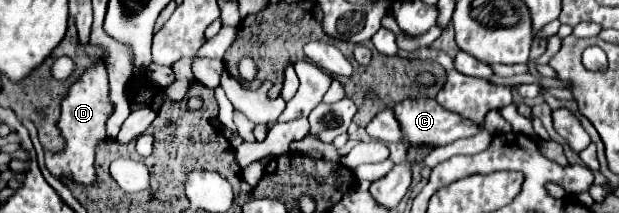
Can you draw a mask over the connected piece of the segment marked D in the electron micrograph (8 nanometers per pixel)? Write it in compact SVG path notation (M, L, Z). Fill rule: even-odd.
M97 63L93 69L87 69L85 75L75 85L71 85L67 97L61 101L59 129L61 129L61 135L67 139L67 147L61 155L53 155L45 151L47 169L55 177L69 175L83 185L95 183L94 160L97 141L105 139L105 123L111 117L111 113L113 113L113 103L109 99L107 69L103 63Z

